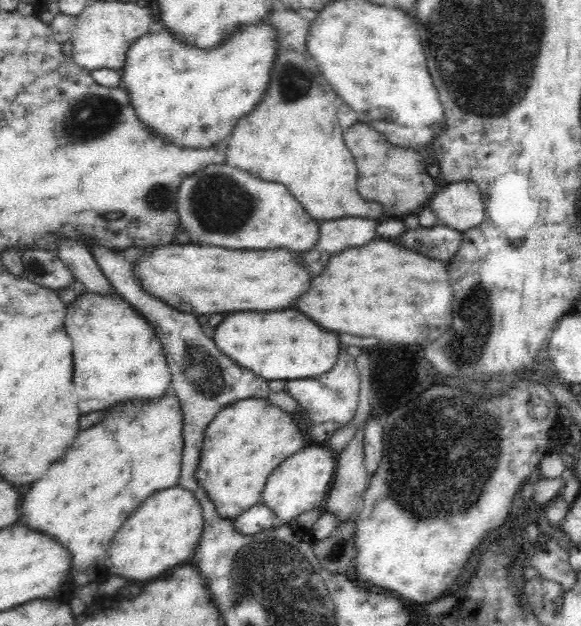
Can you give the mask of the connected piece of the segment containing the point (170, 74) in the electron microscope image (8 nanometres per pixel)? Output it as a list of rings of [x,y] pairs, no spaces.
[[[268,22],[243,25],[230,33],[231,41],[223,41],[213,49],[199,49],[163,27],[160,33],[147,32],[135,39],[128,49],[121,69],[121,83],[128,92],[139,119],[163,139],[183,147],[207,149],[227,140],[237,122],[259,105],[269,87],[271,68],[278,52],[276,29]]]

